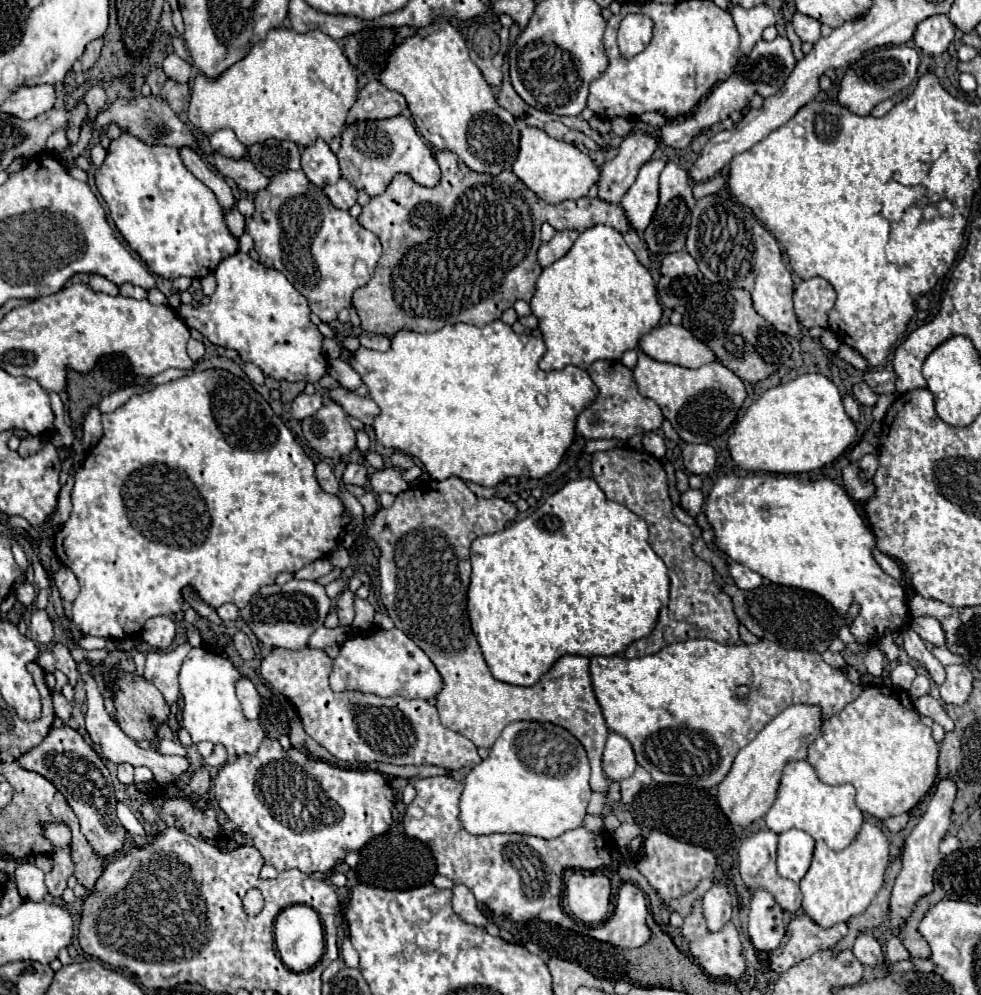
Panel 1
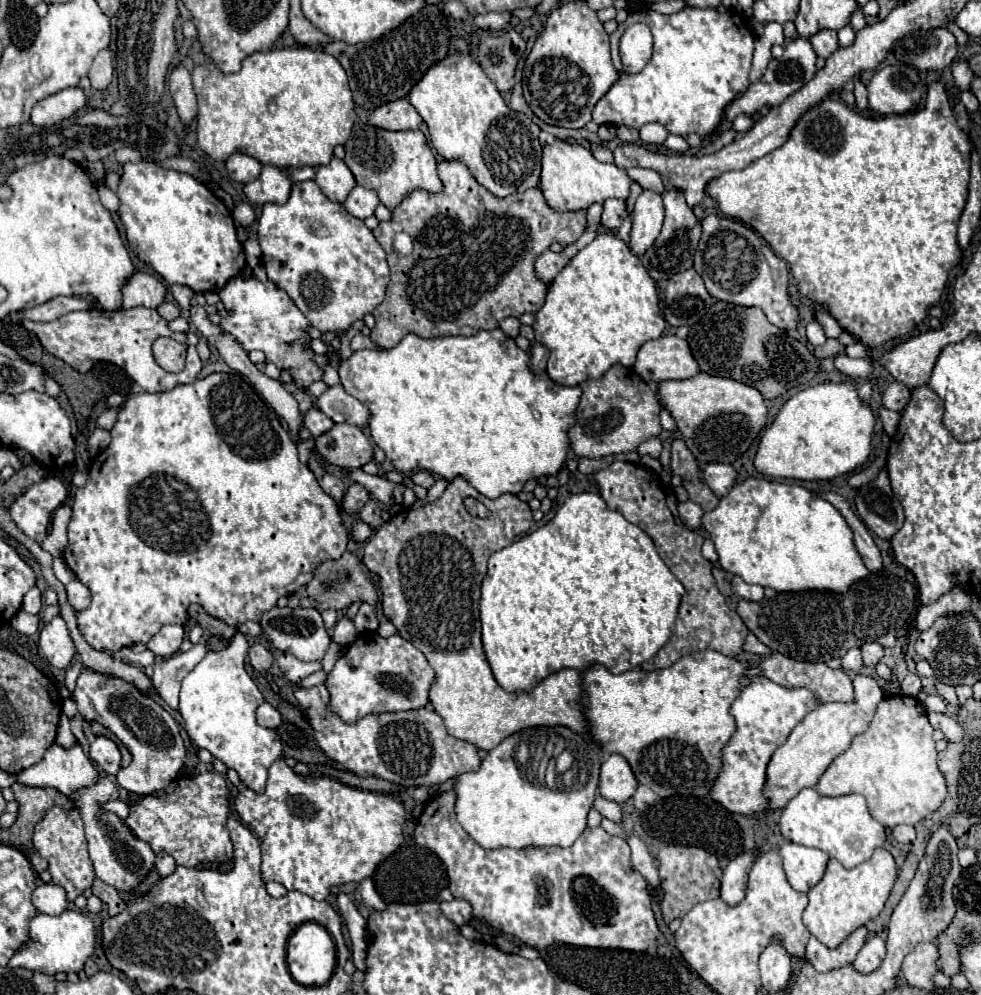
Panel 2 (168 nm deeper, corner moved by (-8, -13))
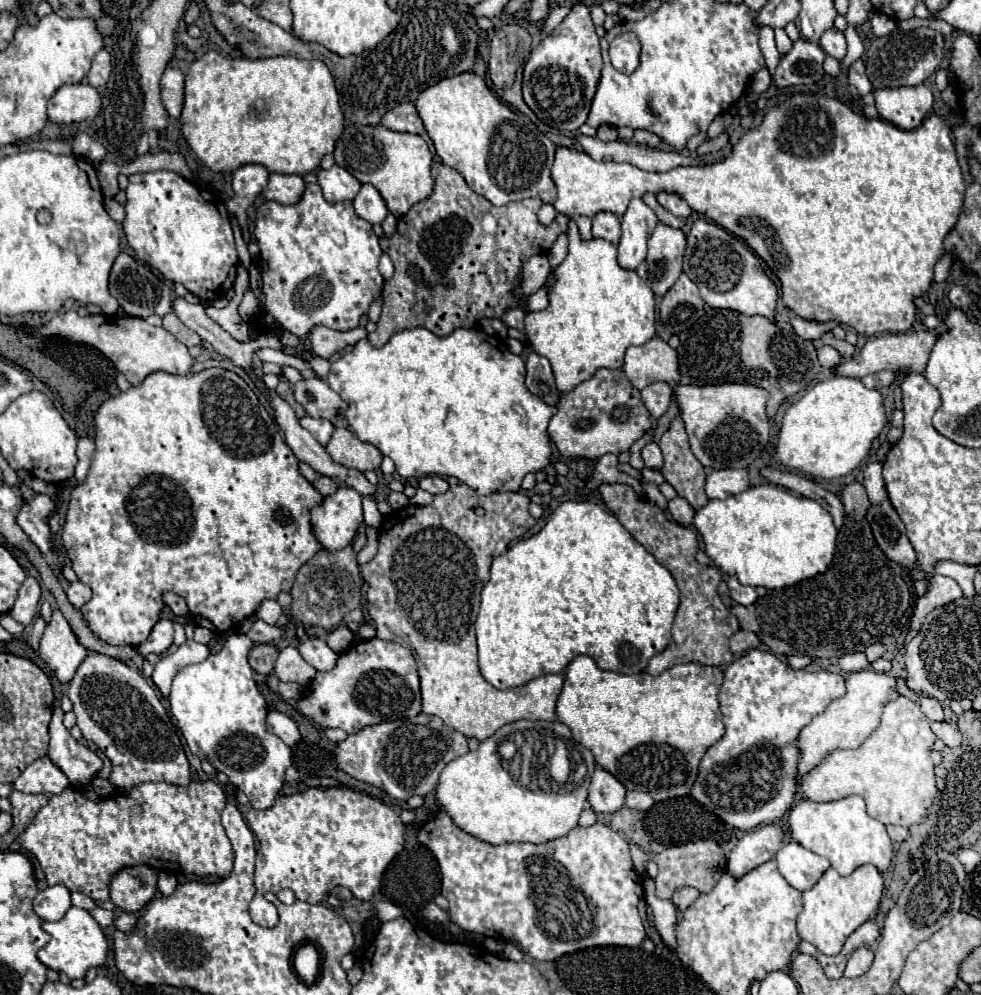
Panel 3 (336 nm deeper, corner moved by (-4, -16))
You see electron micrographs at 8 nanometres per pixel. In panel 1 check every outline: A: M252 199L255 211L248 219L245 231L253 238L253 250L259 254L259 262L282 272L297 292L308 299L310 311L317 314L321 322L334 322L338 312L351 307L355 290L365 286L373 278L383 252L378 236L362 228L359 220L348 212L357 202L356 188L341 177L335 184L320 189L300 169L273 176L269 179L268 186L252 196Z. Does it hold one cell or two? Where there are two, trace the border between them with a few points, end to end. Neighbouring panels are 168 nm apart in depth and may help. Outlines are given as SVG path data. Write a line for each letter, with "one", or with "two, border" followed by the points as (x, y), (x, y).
A: two, border (323, 189), (323, 193), (334, 206), (347, 211)

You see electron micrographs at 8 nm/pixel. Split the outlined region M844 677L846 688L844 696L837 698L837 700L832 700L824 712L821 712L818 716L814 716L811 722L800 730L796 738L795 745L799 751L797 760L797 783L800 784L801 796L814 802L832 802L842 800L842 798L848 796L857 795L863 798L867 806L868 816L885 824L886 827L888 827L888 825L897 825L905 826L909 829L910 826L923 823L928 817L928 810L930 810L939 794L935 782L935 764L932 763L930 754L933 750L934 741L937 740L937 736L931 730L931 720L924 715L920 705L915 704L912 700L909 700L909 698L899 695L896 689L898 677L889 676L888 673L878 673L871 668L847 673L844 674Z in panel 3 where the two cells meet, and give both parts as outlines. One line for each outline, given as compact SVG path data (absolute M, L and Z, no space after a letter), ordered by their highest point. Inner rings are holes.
M869 668L844 674L844 677L846 688L844 696L832 700L824 712L814 716L811 722L800 730L796 738L795 745L799 751L797 760L799 784L830 752L860 747L880 725L884 706L898 698L899 693L896 689L898 677L889 676L888 673L878 673Z
M898 695L884 706L880 725L860 747L830 752L817 768L804 776L800 794L814 802L861 796L868 816L886 827L897 825L909 829L926 821L928 810L939 794L930 754L935 740L931 720L924 715L921 706Z

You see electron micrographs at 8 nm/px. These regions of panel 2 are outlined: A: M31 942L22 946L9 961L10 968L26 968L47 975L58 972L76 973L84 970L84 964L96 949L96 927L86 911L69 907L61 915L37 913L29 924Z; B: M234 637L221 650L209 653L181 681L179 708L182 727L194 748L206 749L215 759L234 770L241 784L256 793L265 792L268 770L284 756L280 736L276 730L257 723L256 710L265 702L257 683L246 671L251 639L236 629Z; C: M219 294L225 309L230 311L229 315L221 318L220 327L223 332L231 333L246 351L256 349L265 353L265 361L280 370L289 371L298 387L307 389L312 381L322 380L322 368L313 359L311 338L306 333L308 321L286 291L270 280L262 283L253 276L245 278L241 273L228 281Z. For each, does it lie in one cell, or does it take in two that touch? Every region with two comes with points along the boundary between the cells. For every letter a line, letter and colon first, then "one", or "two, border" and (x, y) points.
A: one
B: one
C: one

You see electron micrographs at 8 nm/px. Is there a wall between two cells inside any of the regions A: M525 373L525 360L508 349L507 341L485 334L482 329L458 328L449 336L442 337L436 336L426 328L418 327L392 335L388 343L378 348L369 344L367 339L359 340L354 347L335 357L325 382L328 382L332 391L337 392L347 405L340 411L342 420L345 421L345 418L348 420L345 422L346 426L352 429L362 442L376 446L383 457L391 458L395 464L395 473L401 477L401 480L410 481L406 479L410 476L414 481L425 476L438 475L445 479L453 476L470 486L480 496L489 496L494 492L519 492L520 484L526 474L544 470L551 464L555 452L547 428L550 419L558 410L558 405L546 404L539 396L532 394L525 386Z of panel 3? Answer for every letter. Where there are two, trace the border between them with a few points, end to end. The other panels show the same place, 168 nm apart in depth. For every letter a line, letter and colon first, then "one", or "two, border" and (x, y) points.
A: one

